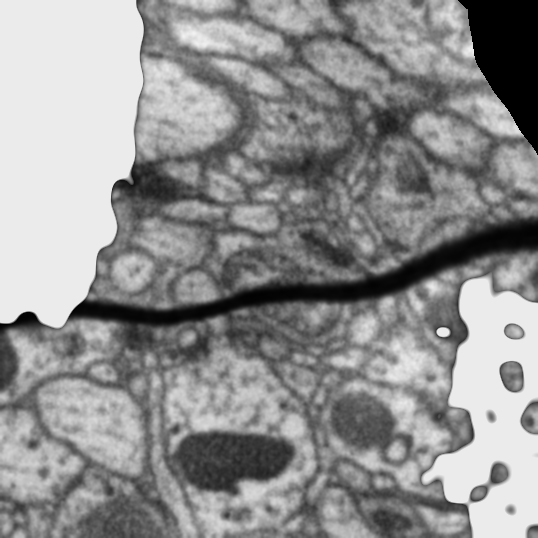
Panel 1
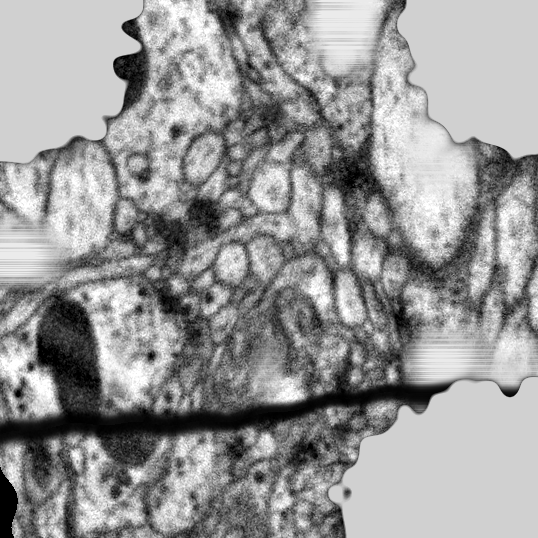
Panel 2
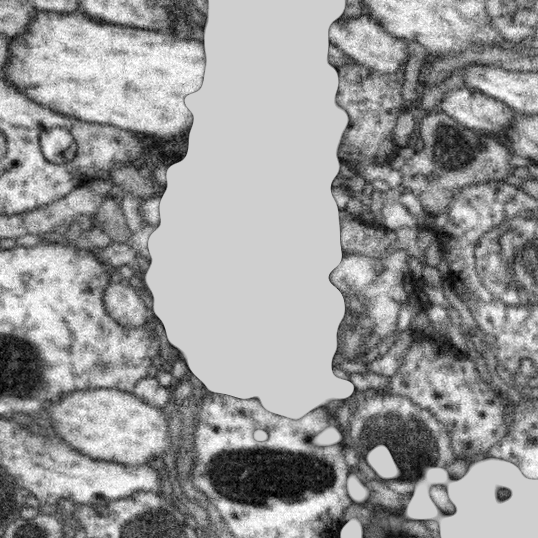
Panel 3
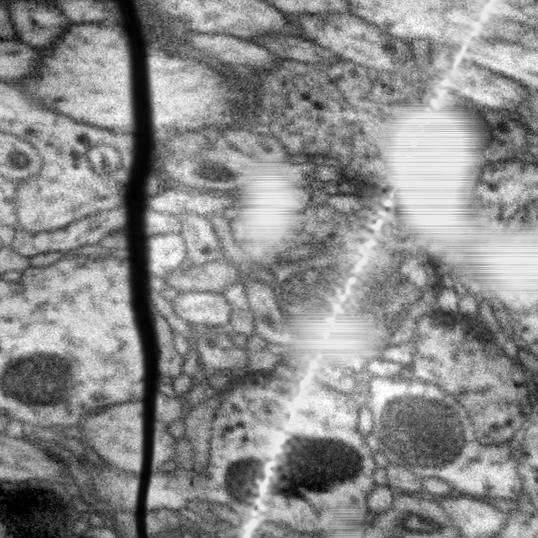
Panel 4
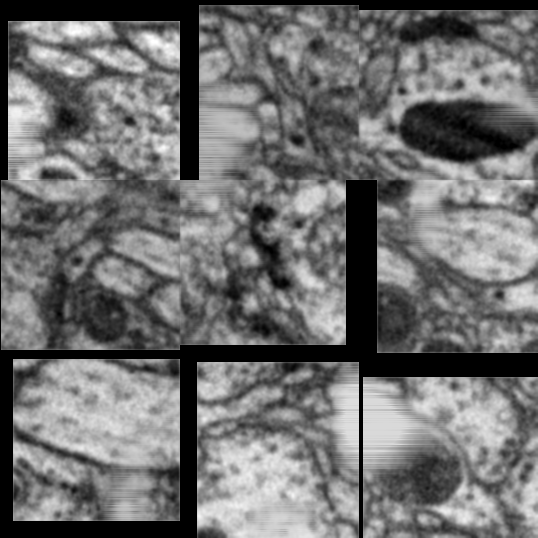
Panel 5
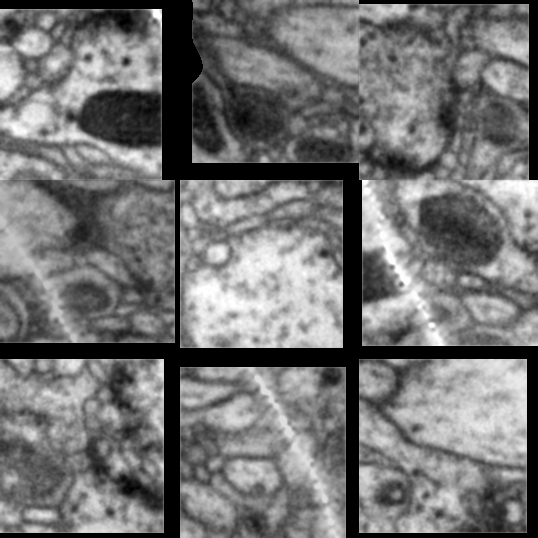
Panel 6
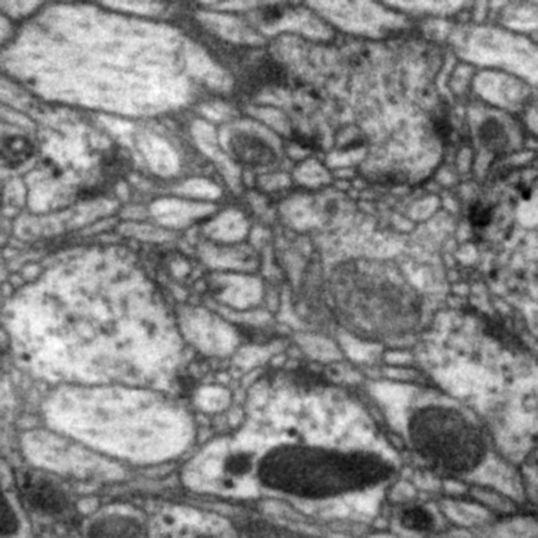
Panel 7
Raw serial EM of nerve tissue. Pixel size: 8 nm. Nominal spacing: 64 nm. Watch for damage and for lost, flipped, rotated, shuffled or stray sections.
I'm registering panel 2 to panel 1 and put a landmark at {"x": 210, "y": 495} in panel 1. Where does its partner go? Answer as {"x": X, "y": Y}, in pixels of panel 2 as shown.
{"x": 31, "y": 346}

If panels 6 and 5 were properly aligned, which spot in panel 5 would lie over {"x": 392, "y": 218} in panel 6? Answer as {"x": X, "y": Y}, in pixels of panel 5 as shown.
{"x": 525, "y": 87}

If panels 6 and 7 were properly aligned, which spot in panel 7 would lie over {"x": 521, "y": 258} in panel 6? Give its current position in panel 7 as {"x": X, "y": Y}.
{"x": 510, "y": 467}

